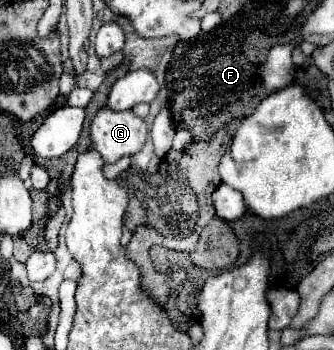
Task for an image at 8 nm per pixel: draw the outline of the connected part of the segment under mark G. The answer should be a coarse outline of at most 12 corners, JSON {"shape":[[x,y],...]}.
{"shape":[[99,109],[93,149],[105,163],[141,151],[147,123],[131,109]]}

